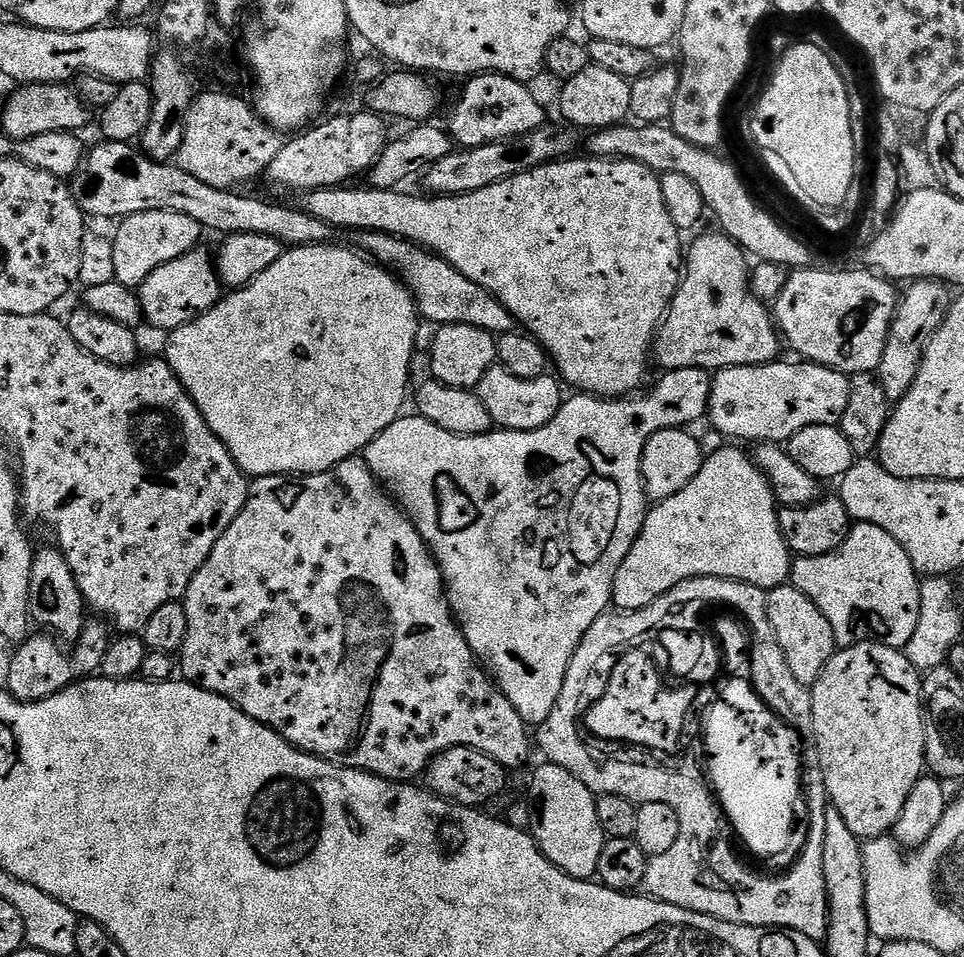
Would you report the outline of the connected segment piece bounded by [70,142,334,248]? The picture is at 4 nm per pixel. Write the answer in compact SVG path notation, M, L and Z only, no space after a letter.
M100 142L96 149L85 155L84 163L71 177L72 196L85 217L101 216L104 220L142 214L150 210L166 210L194 218L201 229L221 232L227 238L234 234L266 234L288 248L301 248L307 244L327 244L333 239L332 225L314 218L303 207L271 204L256 196L243 196L240 190L215 188L194 178L176 162L153 160L132 144Z

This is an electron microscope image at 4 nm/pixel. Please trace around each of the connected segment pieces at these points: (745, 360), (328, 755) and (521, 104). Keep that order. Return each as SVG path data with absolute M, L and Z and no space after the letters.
M713 230L705 236L700 236L692 245L686 248L686 271L680 281L680 288L674 294L672 304L668 311L664 313L663 320L660 321L654 341L654 360L661 364L661 369L669 372L681 372L684 368L703 368L705 370L719 370L722 368L733 368L734 366L754 366L755 364L771 364L777 359L776 356L782 349L782 337L774 323L773 313L765 301L759 300L750 287L750 264L746 259L746 253L739 244L735 244L731 238Z
M364 458L343 460L341 464L336 464L333 468L325 472L255 477L251 481L248 490L246 506L242 506L238 518L234 518L234 522L230 522L226 534L222 534L222 538L218 538L218 542L214 546L210 558L205 562L204 567L198 570L198 574L194 574L194 578L186 590L182 603L177 602L161 606L157 612L150 614L150 618L146 622L142 633L142 639L144 645L153 652L178 653L178 668L182 673L183 679L187 680L188 683L196 684L202 690L210 690L214 694L226 698L234 706L241 708L250 718L262 722L268 728L273 728L281 738L286 742L290 742L294 747L300 749L300 751L308 752L311 756L317 756L323 760L328 760L331 764L336 764L339 768L357 768L359 772L372 772L376 776L380 776L383 780L412 782L417 779L415 776L419 772L420 775L427 773L428 763L432 761L433 756L437 756L440 752L445 752L458 746L466 746L467 748L478 750L482 754L486 754L490 758L497 760L506 770L513 770L512 768L518 767L519 764L526 763L528 755L534 752L534 740L530 735L529 725L525 724L524 719L518 714L518 710L514 710L514 706L510 706L510 702L500 693L500 689L496 687L495 680L488 675L480 661L477 660L474 653L470 650L470 646L466 642L459 624L456 622L452 607L448 605L448 594L444 587L444 576L440 572L440 566L436 562L436 557L432 555L428 543L420 537L418 530L412 525L412 521L404 515L399 503L385 491L380 481L373 476L371 470L368 469L367 459Z
M481 72L463 81L464 89L448 116L447 131L460 148L477 148L490 140L505 140L530 130L538 130L546 122L546 108L538 104L529 85L500 72Z

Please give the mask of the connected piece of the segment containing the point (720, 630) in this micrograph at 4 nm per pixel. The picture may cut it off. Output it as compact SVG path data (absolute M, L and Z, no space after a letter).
M695 576L692 580L674 586L666 594L650 602L650 606L637 612L604 612L596 619L594 626L586 630L582 642L578 642L578 650L574 650L574 658L570 658L570 666L566 666L566 679L562 681L558 702L554 702L550 718L546 718L546 722L542 722L535 729L534 740L538 745L538 752L544 755L541 757L547 763L570 770L570 774L574 774L574 778L578 778L578 782L585 784L593 794L618 794L622 798L637 802L664 800L666 806L670 806L670 810L678 814L678 842L671 850L666 850L666 854L651 857L646 866L642 888L652 899L661 900L663 904L673 904L682 910L713 916L731 924L745 924L755 928L789 928L798 930L798 934L806 934L806 938L811 940L823 941L828 934L828 895L826 878L822 878L822 836L819 831L809 832L804 851L797 856L796 863L785 871L788 872L785 876L759 876L758 873L744 868L743 862L736 857L737 849L726 838L723 819L716 804L712 804L712 796L708 796L708 792L704 792L700 784L684 780L684 776L668 776L668 772L656 772L656 764L650 760L652 748L649 745L630 742L622 746L617 756L617 753L611 750L594 753L576 741L575 720L578 710L584 704L582 689L584 680L588 680L592 664L598 662L603 665L611 652L619 653L629 646L636 650L660 648L661 656L658 656L658 660L663 671L676 679L673 681L693 691L689 704L708 704L710 710L714 710L720 700L723 700L724 692L732 688L732 684L748 684L748 692L752 692L757 702L762 702L762 708L766 712L776 710L782 714L788 724L788 732L798 734L798 730L801 730L811 733L814 726L812 689L794 678L786 662L786 654L782 654L782 646L778 646L778 638L768 621L768 598L765 589L717 576Z

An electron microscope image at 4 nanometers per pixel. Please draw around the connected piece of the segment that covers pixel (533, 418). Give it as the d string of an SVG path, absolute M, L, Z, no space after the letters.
M493 366L474 391L482 402L482 406L486 406L493 425L497 429L509 432L529 432L546 426L550 418L554 418L554 414L562 403L560 388L562 389L561 381L552 374L527 380L514 378L514 374L510 374L506 369Z

